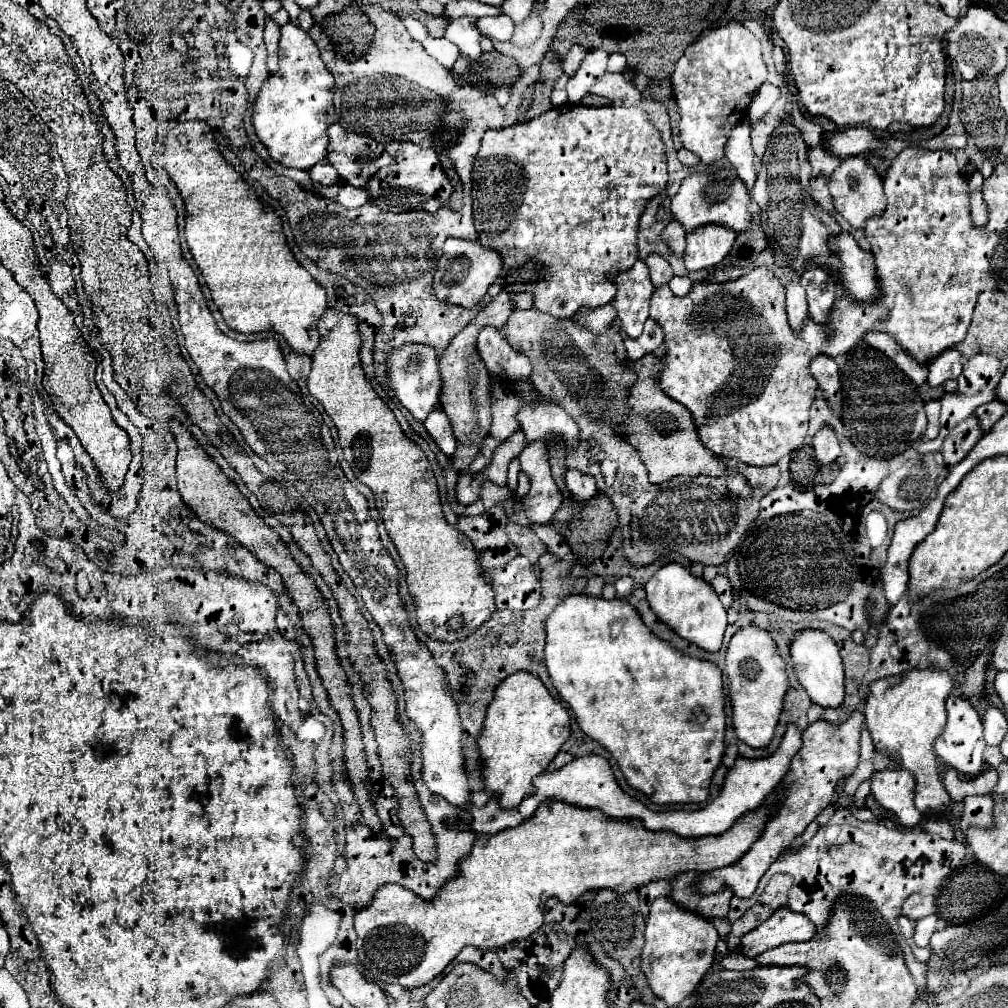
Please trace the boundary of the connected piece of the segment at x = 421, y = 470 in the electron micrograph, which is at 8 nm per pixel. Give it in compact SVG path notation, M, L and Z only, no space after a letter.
M326 309L318 321L318 333L320 333L320 345L312 357L312 373L308 377L308 391L322 403L324 411L330 415L332 423L336 425L344 459L350 463L356 479L368 485L374 493L380 519L384 521L388 537L392 539L406 567L408 591L416 603L416 627L424 631L430 639L450 641L450 643L464 639L472 635L496 611L494 591L490 591L490 585L484 581L482 569L478 567L478 553L474 551L470 539L462 531L446 523L442 515L442 507L440 507L436 479L430 469L430 463L426 461L426 455L416 443L404 437L388 405L374 393L372 385L366 381L366 375L360 365L360 355L358 355L360 333L358 333L356 317L336 311L336 309Z

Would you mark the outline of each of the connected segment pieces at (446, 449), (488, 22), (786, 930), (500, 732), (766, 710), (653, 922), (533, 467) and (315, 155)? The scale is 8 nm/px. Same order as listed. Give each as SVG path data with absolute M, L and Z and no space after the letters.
M432 411L424 423L428 435L436 441L436 445L440 447L440 451L452 459L454 451L456 451L456 443L454 443L454 435L450 435L450 421L446 419L444 411Z
M508 15L478 19L476 27L482 35L486 35L490 39L496 39L496 41L508 41L514 33L514 21Z
M788 907L776 909L762 925L752 929L740 939L742 955L756 957L762 951L780 947L792 941L810 941L814 937L816 925L802 913L794 913Z
M518 671L496 687L494 701L486 711L484 729L478 737L478 751L484 785L498 797L500 807L518 807L526 795L534 793L532 779L548 769L568 737L568 711L550 695L536 675Z
M758 627L738 629L726 651L726 675L730 679L728 689L734 707L732 721L738 739L756 749L766 747L774 737L784 707L784 695L788 691L786 663L782 661L772 635Z
M666 897L656 899L650 905L650 915L646 921L646 943L642 947L640 963L652 993L660 997L668 1007L678 1007L680 1001L688 997L712 969L718 939L718 931L708 919L680 909Z
M530 443L522 449L522 453L518 455L520 459L520 469L528 475L530 479L530 491L522 503L522 509L524 509L524 515L530 523L536 523L536 525L546 525L554 513L562 507L562 493L558 489L558 485L554 483L552 475L550 475L550 465L548 465L548 455L546 451L542 451L542 443Z
M288 21L280 27L280 45L278 45L278 59L280 69L276 75L270 75L268 81L258 91L256 103L252 105L252 127L262 141L262 145L268 149L270 157L292 169L304 169L308 171L314 167L320 159L326 157L326 127L336 121L334 113L334 75L330 75L320 59L320 51L312 37L302 31L298 25Z

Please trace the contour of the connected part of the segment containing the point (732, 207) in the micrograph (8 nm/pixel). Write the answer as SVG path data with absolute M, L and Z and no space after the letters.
M722 169L710 175L692 173L686 177L680 185L680 191L674 195L670 211L672 219L678 221L686 233L704 227L704 225L724 225L728 229L734 229L736 233L742 233L750 227L750 213L748 213L748 199L750 193L746 185L738 179L738 175L730 169Z

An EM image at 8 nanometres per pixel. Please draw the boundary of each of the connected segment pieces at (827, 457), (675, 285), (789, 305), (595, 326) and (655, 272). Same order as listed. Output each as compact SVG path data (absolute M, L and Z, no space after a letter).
M828 427L820 429L820 431L814 435L812 447L814 447L816 459L818 459L820 463L832 463L832 461L836 461L836 457L840 455L838 439L836 439L834 431L828 429Z
M674 277L674 279L668 283L668 287L672 289L672 293L674 293L674 295L682 297L682 295L686 295L686 293L690 291L692 283L690 283L686 277Z
M798 279L790 281L786 287L786 313L790 327L794 331L800 331L804 327L804 321L808 319L808 303L806 303L804 287L800 285Z
M608 303L606 307L600 307L600 309L594 309L594 311L582 311L578 313L578 317L574 317L578 325L584 325L588 327L590 331L594 333L602 333L614 319L616 319L616 311L614 307Z
M650 255L650 259L646 259L646 265L650 267L650 279L652 279L654 287L666 285L674 277L670 265L660 255Z

